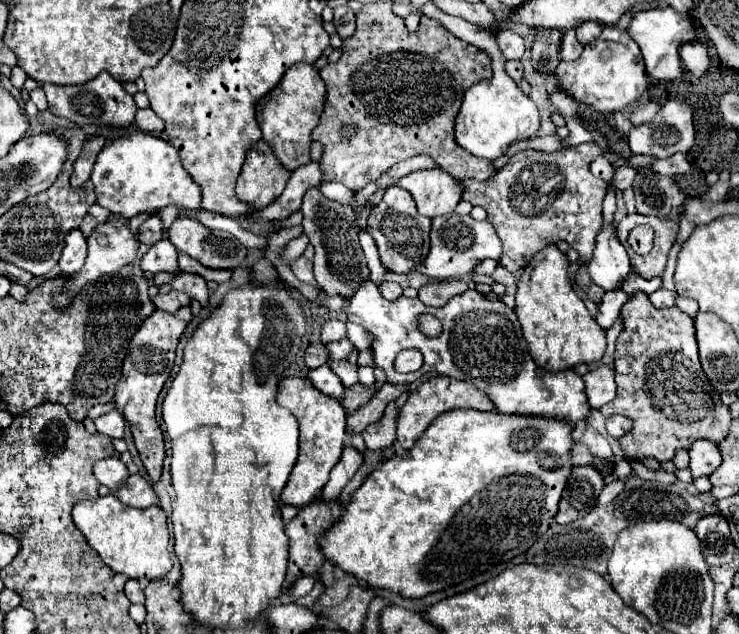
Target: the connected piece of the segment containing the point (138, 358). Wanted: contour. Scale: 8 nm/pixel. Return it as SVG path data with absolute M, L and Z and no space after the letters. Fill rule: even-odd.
M190 306L180 308L176 314L156 310L152 316L148 316L130 342L130 356L122 364L122 378L120 378L120 382L116 386L116 394L114 394L114 408L122 408L122 414L128 420L130 430L132 430L134 444L140 452L140 460L142 460L148 476L154 482L160 478L162 460L166 454L164 436L162 436L162 430L154 416L156 400L158 400L158 394L162 392L166 380L170 378L170 370L172 370L174 358L176 358L176 346L178 346L180 336L184 334L190 320L192 320ZM144 370L160 370L160 372L144 372Z

